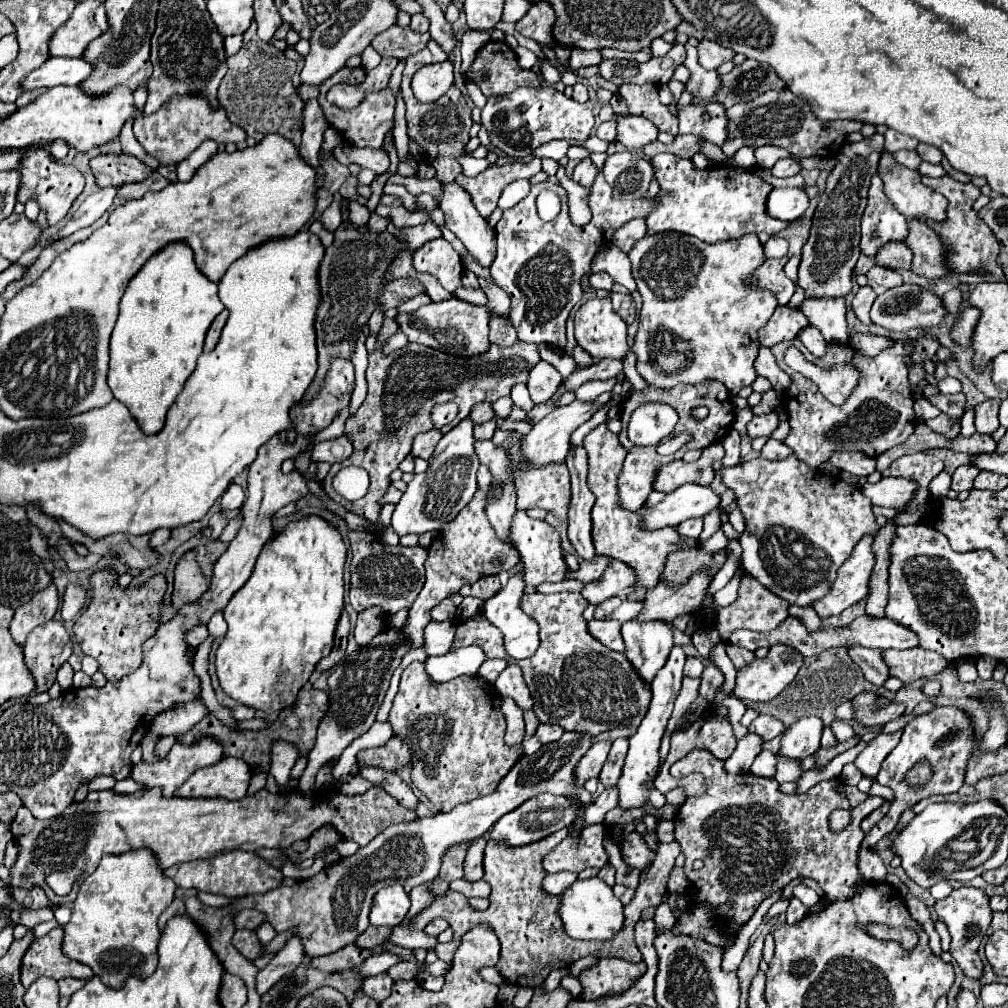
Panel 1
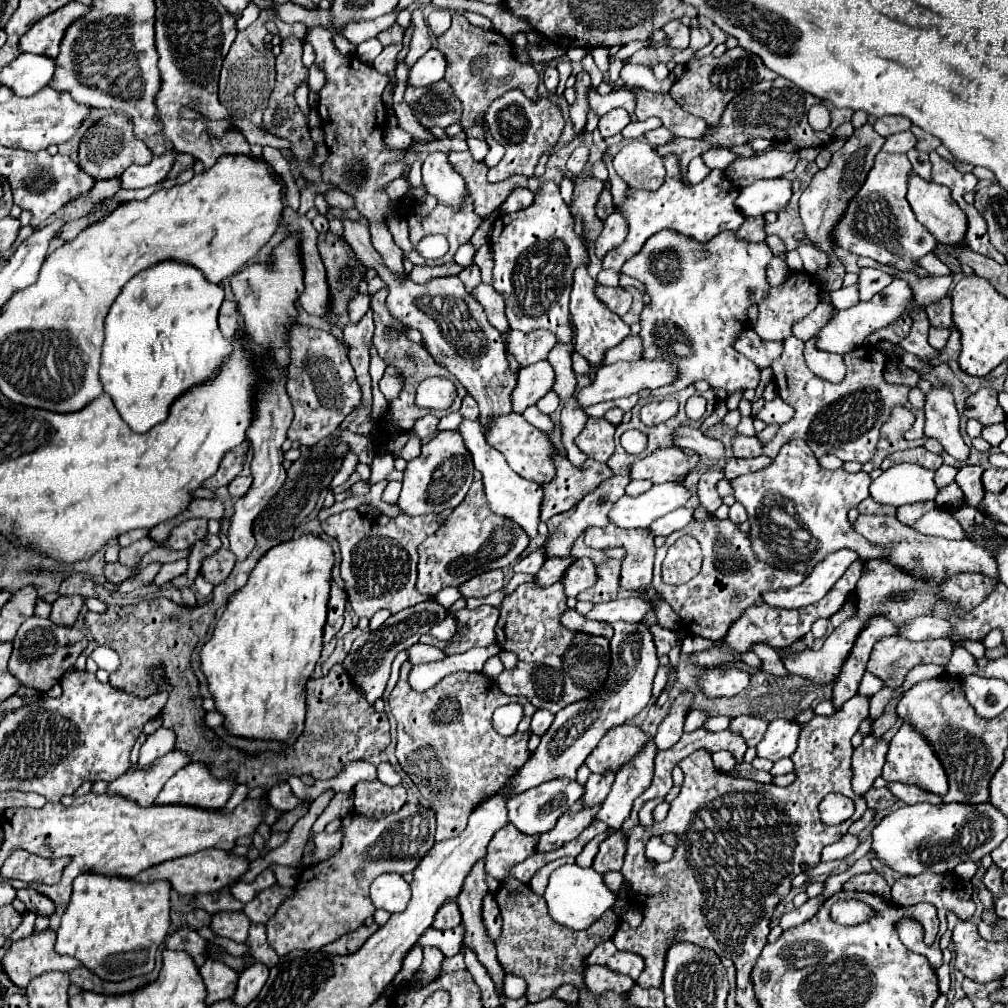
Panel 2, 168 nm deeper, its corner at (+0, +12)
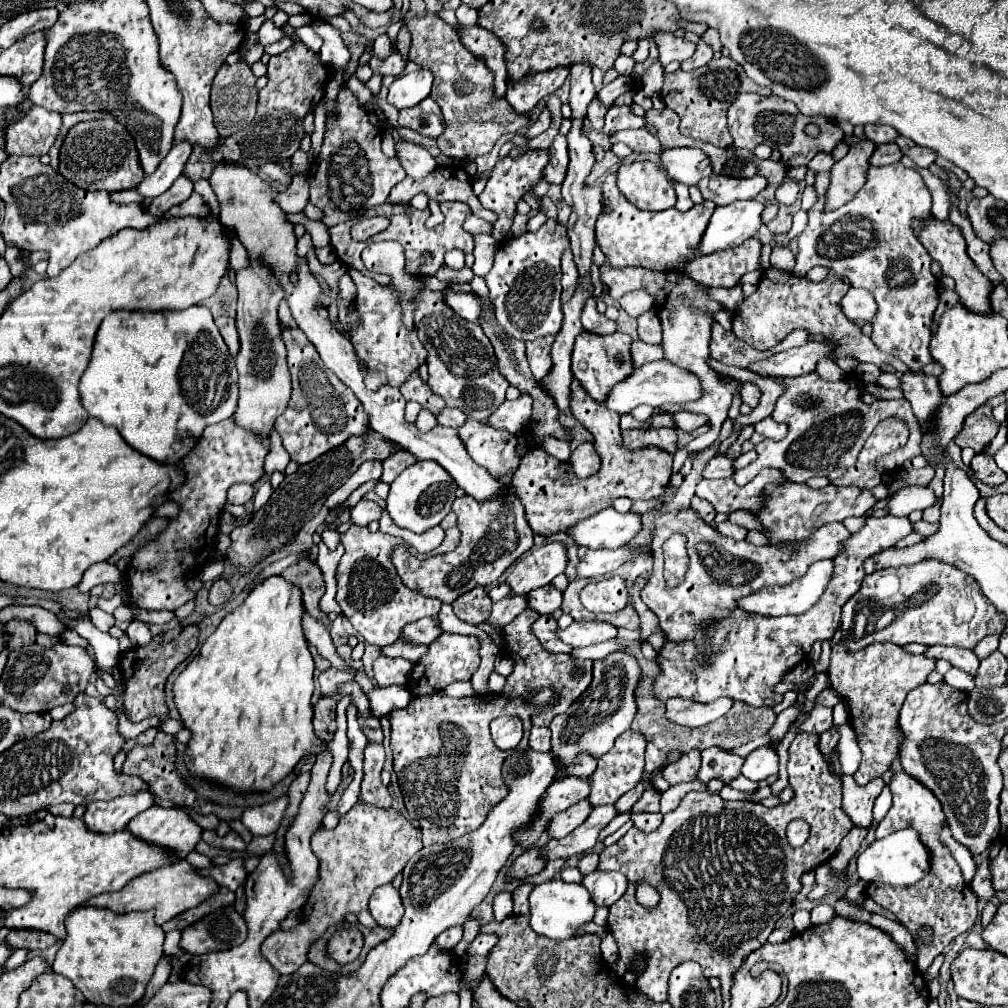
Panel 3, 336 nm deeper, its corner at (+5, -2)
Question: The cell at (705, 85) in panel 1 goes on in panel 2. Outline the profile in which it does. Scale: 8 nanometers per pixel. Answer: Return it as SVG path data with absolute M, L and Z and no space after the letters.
M674 19L674 21L666 23L662 29L670 37L670 43L668 43L670 47L676 47L676 49L686 49L688 47L688 43L690 43L690 29L682 21Z

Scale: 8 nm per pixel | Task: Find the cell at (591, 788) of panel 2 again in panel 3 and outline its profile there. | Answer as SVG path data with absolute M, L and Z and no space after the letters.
M585 799L583 803L577 803L577 805L573 805L573 807L569 807L567 811L563 811L563 813L559 813L559 815L553 815L551 819L549 819L549 825L547 825L547 833L549 833L549 837L553 839L559 839L559 837L565 837L565 835L569 835L573 829L577 829L587 817L589 817L589 811L591 811L591 805L589 805L589 801Z

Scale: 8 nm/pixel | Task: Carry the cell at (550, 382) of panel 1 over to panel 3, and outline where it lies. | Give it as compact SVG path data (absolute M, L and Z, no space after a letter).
M521 395L515 401L505 401L487 421L485 425L505 429L511 435L517 435L523 431L525 423L529 423L529 409L531 409L531 399L527 395Z

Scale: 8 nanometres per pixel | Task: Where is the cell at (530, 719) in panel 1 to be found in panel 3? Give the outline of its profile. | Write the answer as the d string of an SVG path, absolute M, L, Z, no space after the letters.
M553 687L533 693L533 699L507 699L505 695L475 695L451 699L443 693L433 699L413 699L405 711L391 713L393 767L399 777L403 801L411 819L419 823L423 845L449 843L475 831L487 819L491 807L505 799L507 787L501 779L501 763L513 751L495 747L489 723L499 715L517 715L523 721L523 737L516 751L529 749L531 717L539 709L557 703Z

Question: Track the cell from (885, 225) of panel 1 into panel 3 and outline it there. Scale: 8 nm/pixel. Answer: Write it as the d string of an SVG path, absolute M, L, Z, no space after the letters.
M901 163L885 165L885 167L869 167L865 185L857 191L853 201L845 203L835 211L825 211L825 189L829 187L829 173L817 173L815 183L817 203L807 211L809 223L799 235L799 253L795 275L805 277L807 271L815 265L827 267L833 273L847 277L851 287L863 287L873 293L877 301L877 313L871 319L873 333L871 341L885 353L901 359L909 371L921 371L923 365L931 363L929 355L929 339L931 339L931 323L933 313L939 303L939 279L931 273L931 255L917 239L913 229L913 219L929 219L931 217L931 193L925 187L921 175L915 169L907 169Z

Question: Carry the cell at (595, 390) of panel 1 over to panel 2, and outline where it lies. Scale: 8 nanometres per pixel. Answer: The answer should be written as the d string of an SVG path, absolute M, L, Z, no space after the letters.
M664 229L652 235L644 243L644 247L624 263L622 273L642 281L650 295L650 303L644 305L640 317L642 359L646 361L662 359L678 369L678 379L666 387L654 389L652 391L654 397L664 397L674 391L680 391L690 383L696 383L698 379L708 381L716 389L724 389L728 395L734 393L736 389L750 389L750 387L756 389L760 381L760 369L734 349L734 341L750 323L748 309L752 305L762 303L768 297L770 283L766 281L766 265L770 257L772 251L766 241L752 243L740 239L736 231L722 231L710 241L702 243L702 241L694 241L688 235Z

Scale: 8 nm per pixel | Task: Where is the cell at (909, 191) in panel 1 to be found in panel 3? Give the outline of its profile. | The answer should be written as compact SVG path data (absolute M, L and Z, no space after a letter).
M931 217L929 221L925 221L923 227L919 227L919 223L917 223L917 235L919 235L919 241L925 245L925 249L929 251L929 255L935 261L939 261L939 265L943 269L943 275L949 275L949 277L955 279L955 291L959 295L959 303L969 307L969 311L975 311L975 313L981 313L981 315L993 313L993 309L989 305L989 295L991 295L995 285L969 259L967 249L965 249L965 239L963 239L959 227L955 227L949 221L941 223L939 219Z

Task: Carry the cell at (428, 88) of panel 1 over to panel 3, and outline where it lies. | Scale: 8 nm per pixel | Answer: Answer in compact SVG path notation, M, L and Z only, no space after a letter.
M417 69L413 73L399 75L391 85L389 85L389 95L387 103L395 105L397 109L407 109L415 107L421 103L425 97L431 93L431 83L433 83L433 73L425 69Z

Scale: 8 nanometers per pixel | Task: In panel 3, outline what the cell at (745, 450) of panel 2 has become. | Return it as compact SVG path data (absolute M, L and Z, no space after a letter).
M725 455L713 457L703 469L703 479L721 479L731 475L733 475L733 461L727 459Z

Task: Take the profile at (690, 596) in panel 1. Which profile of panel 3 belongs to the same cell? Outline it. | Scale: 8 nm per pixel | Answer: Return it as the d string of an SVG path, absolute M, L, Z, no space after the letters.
M573 621L567 629L557 629L557 637L571 647L587 647L609 641L617 635L617 627L597 621Z

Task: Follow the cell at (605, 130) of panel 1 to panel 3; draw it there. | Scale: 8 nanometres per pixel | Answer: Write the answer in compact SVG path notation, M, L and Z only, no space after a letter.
M597 97L591 101L591 105L587 107L587 119L591 121L591 127L593 127L593 131L597 131L597 133L603 133L603 117L605 117L605 113L607 113L607 105L605 103L601 103Z

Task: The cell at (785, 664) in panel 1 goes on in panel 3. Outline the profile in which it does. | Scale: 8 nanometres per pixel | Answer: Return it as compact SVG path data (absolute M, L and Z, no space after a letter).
M723 697L713 703L693 703L689 699L669 699L669 703L665 703L665 719L681 727L695 729L695 727L703 727L723 717L731 705L733 701L723 699Z

